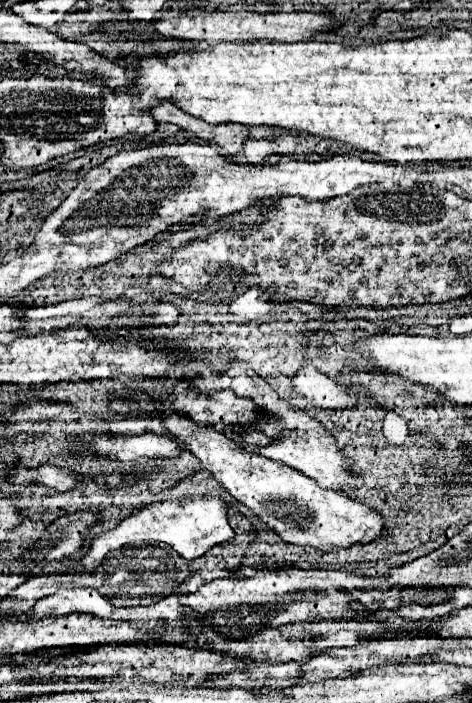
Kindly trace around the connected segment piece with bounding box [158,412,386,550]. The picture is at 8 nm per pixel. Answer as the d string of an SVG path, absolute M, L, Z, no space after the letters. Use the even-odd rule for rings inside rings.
M166 412L166 416L158 416L158 420L174 440L184 444L184 448L202 462L204 470L208 470L238 502L254 510L282 540L330 550L334 546L348 548L358 542L366 544L386 534L380 514L370 506L350 500L342 492L320 488L314 480L290 466L248 452L216 428L194 424L190 416L174 416L174 412Z

